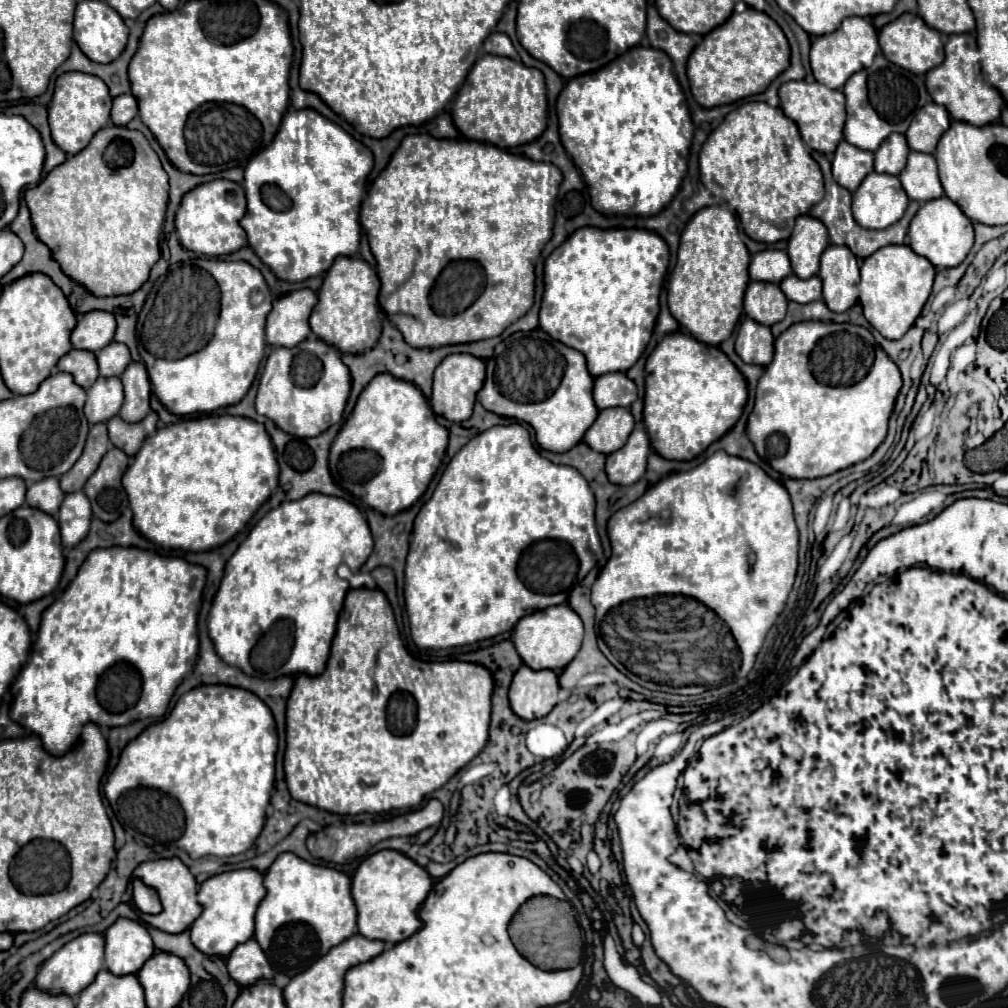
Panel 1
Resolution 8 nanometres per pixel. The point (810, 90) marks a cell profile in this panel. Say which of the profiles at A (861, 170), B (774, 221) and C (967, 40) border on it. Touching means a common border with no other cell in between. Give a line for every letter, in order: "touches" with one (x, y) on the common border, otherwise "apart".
A: touches (836, 148)
B: touches (796, 127)
C: apart

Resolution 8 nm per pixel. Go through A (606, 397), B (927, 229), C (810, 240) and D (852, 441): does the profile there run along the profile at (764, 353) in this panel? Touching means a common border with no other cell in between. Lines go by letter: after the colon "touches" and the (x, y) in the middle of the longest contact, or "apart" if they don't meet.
A: apart
B: apart
C: apart
D: touches (773, 353)

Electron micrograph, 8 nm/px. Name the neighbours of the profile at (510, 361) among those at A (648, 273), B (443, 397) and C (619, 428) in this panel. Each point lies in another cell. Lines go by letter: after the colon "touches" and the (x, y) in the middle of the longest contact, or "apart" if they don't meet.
A: touches (569, 347)
B: touches (483, 381)
C: touches (590, 426)

